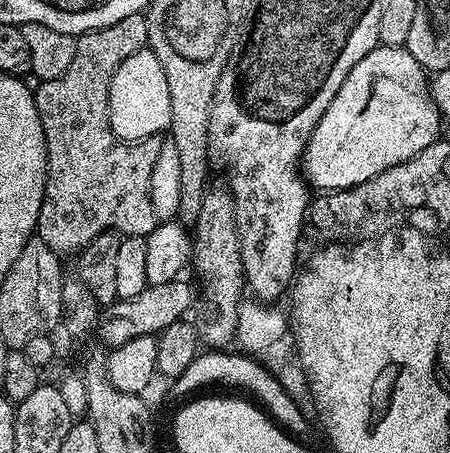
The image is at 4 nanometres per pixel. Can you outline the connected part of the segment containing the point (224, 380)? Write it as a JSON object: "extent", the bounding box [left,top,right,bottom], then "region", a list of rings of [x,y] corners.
{"extent":[169,352,308,436],"region":[[[230,352],[199,353],[198,358],[192,360],[192,364],[188,364],[187,370],[184,371],[184,376],[173,379],[169,383],[171,396],[174,398],[183,397],[182,399],[185,399],[187,396],[198,392],[193,392],[193,390],[198,390],[201,386],[214,386],[217,382],[222,386],[239,386],[242,390],[251,390],[255,394],[253,397],[265,407],[270,417],[279,426],[285,428],[291,435],[302,436],[302,433],[306,430],[306,422],[308,422],[307,415],[300,412],[300,408],[294,403],[292,396],[288,396],[288,392],[281,387],[281,384],[277,382],[273,375],[261,363],[241,352],[233,352],[234,354],[226,353]]]}

